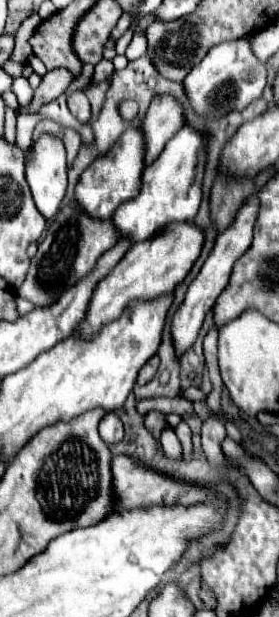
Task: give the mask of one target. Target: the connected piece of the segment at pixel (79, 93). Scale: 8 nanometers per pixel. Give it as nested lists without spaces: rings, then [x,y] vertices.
[[[74,90],[68,94],[68,108],[78,118],[78,122],[82,122],[82,124],[86,124],[92,118],[90,102],[88,102],[84,90]]]

